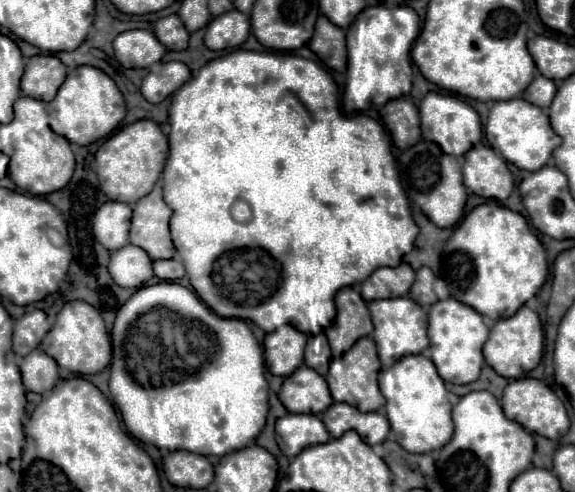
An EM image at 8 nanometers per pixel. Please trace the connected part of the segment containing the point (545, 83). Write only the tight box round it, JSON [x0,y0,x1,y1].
[523,75,555,109]

